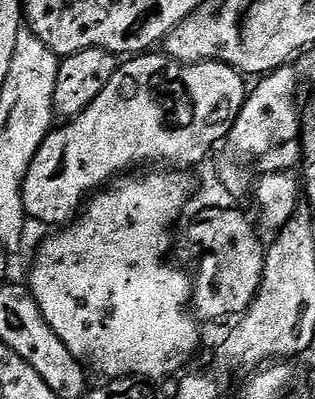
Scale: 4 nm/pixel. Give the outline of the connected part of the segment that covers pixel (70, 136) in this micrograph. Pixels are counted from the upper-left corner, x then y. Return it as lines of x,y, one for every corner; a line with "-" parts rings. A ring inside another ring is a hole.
153,50
148,54
137,54
132,58
126,59
118,67
117,73
111,78
111,82
107,82
107,86
103,86
103,94
99,94
99,98
95,98
95,102
91,102
91,106
87,106
87,110
83,110
79,115
73,117
72,120
62,123
60,125
62,128
57,126
47,133
45,141
42,142
35,154
35,158
31,158
31,166
27,170
25,181
21,187
25,215
30,221
38,220
41,224
57,224
53,226
72,224
78,213
82,211
83,205
88,201
89,197
106,187
114,178
125,174
120,174
120,172
127,171
129,167
138,167
137,169
140,169
142,167
140,164
144,160
150,160
153,163
150,165
153,166
172,166
177,170
189,170
192,164
203,163
208,158
209,151
220,140
222,143
228,137
229,131
233,129
233,123
237,121
245,105
245,97
247,95
247,87
245,88
245,83
247,83
246,77
238,72
236,68
220,64
217,60
205,60
202,64
182,64
180,60
175,60
172,56
162,54
160,51
158,52
157,50

